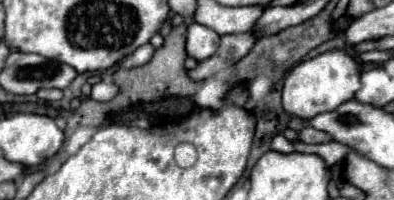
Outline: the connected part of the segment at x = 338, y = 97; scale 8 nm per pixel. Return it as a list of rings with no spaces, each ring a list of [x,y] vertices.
[[[333,50],[319,54],[311,60],[299,62],[285,78],[283,84],[283,108],[291,116],[299,116],[303,120],[313,118],[321,112],[331,112],[339,104],[351,100],[355,92],[361,88],[359,82],[359,64],[351,56],[347,56],[343,50]]]

